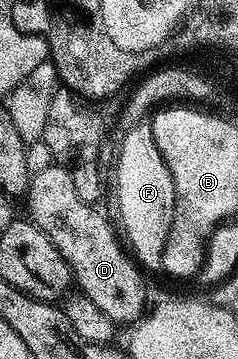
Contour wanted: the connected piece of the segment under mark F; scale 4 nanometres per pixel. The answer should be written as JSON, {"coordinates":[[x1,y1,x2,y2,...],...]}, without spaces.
{"coordinates":[[148,121,138,122,120,137,121,151,117,154,117,210,121,213,122,224,125,225,124,237,132,257,146,271,149,269,157,272,163,264,163,248,167,240,163,222,173,222,177,199,175,184,155,144,153,127]]}

